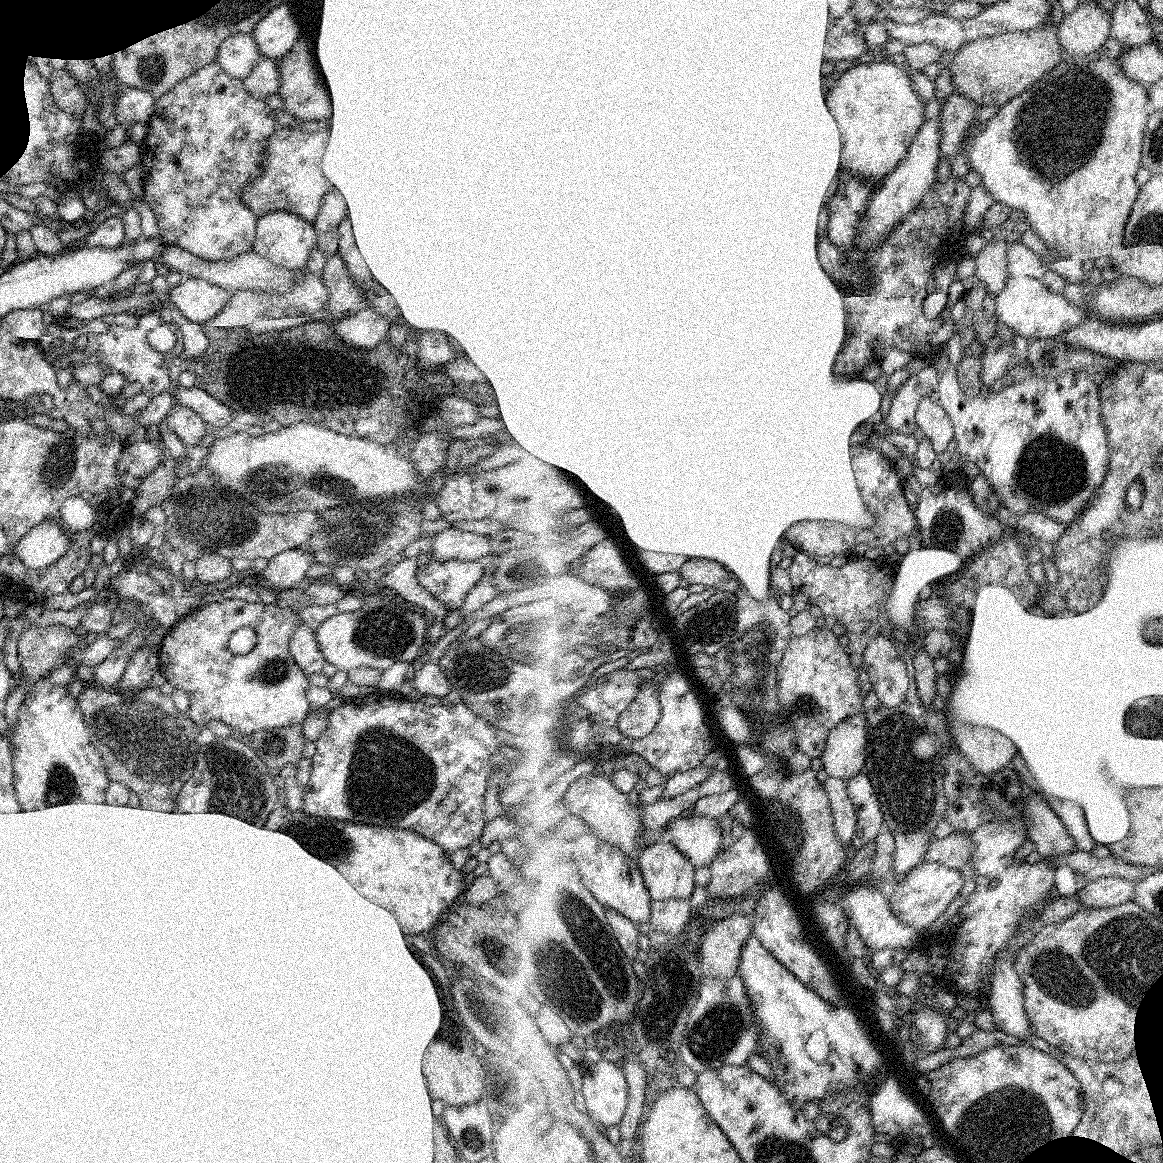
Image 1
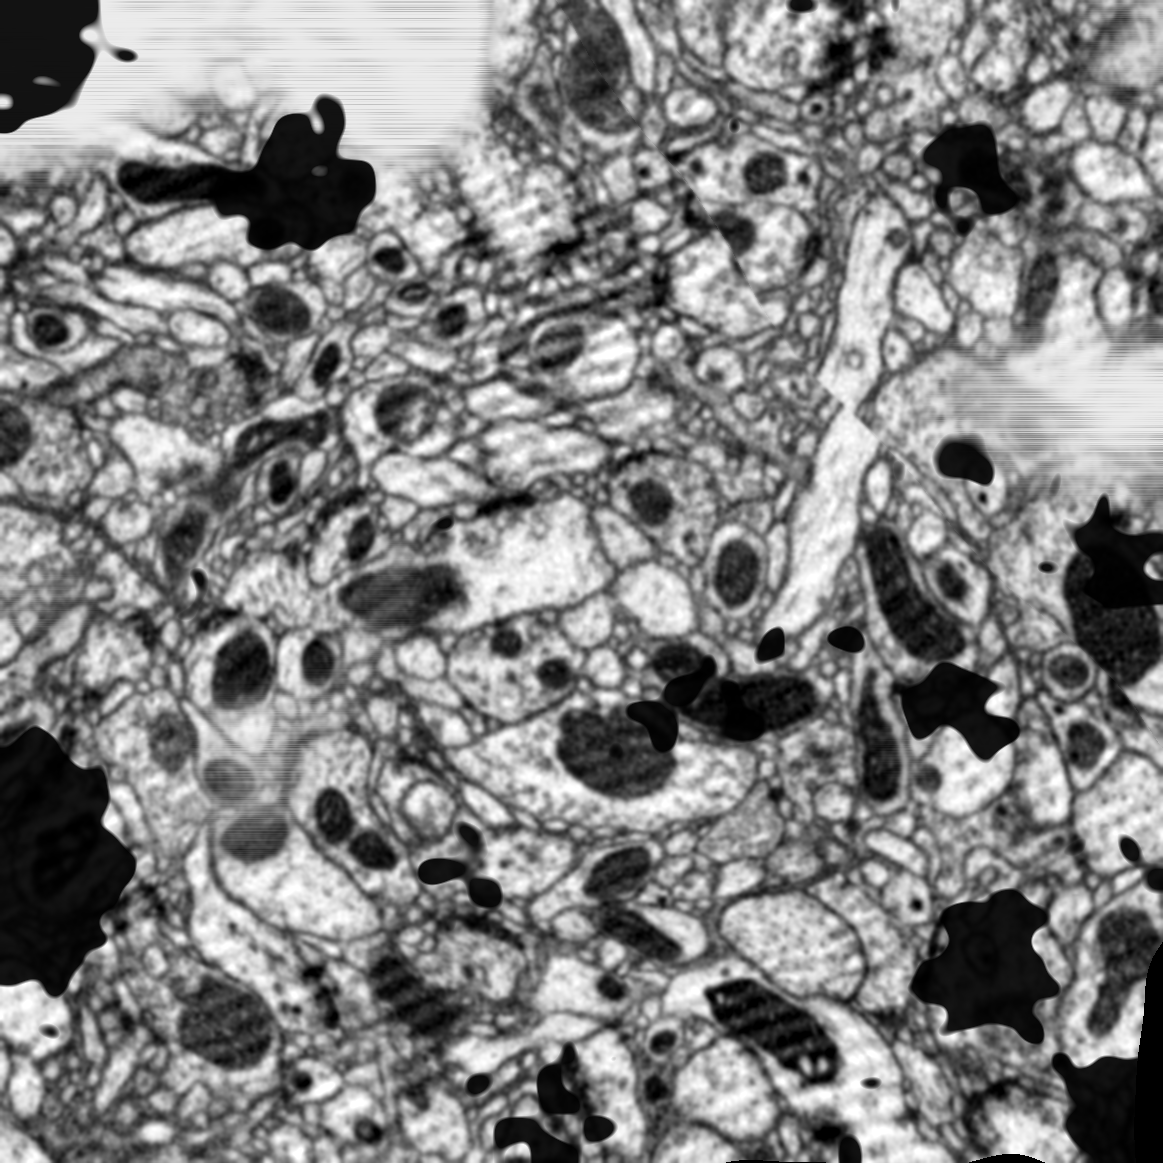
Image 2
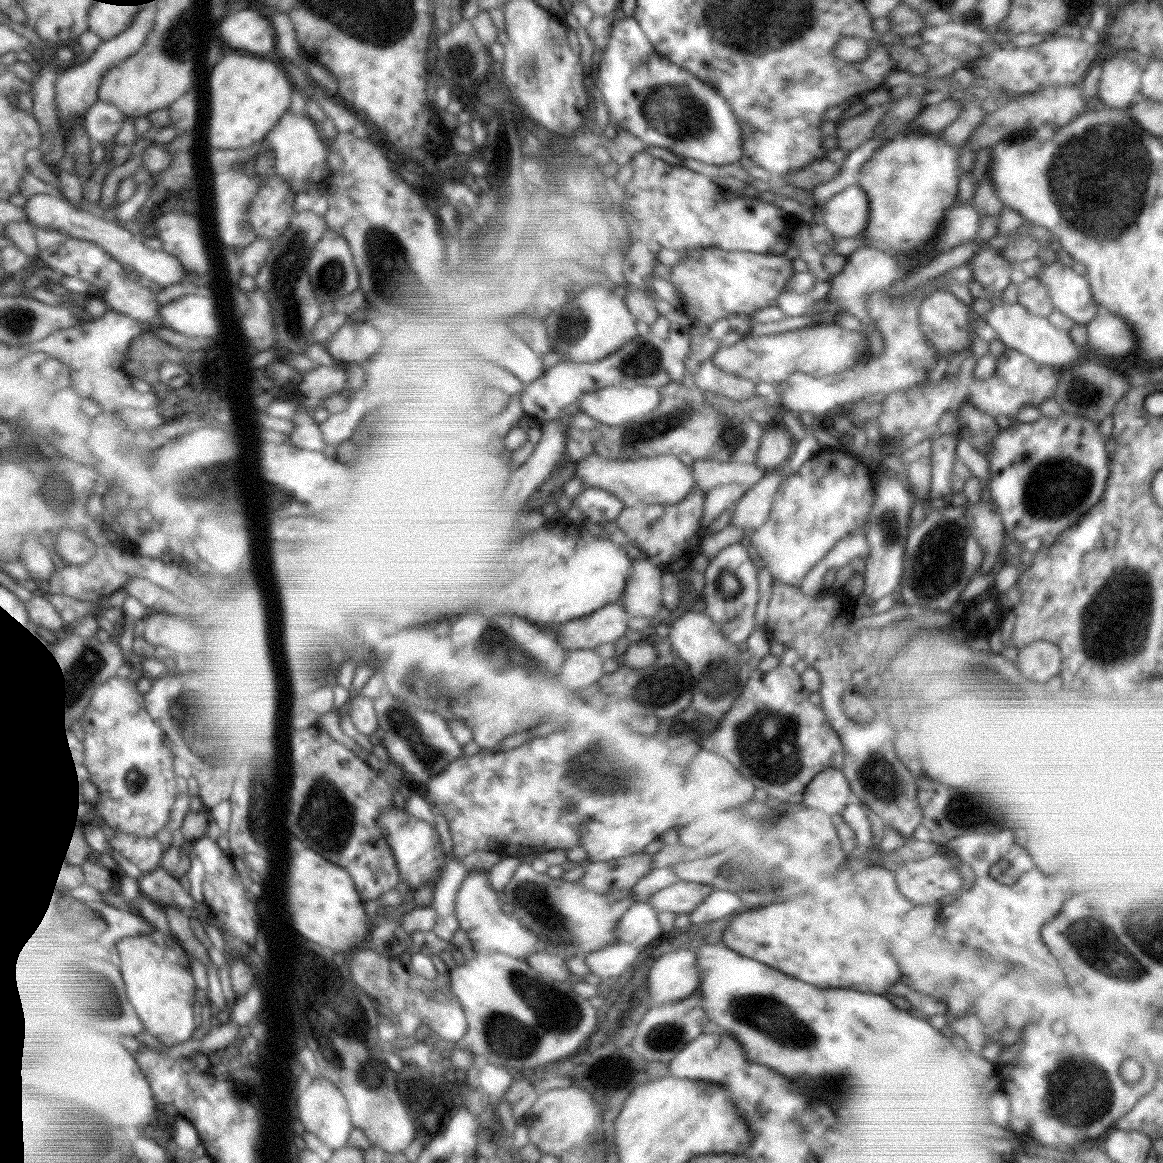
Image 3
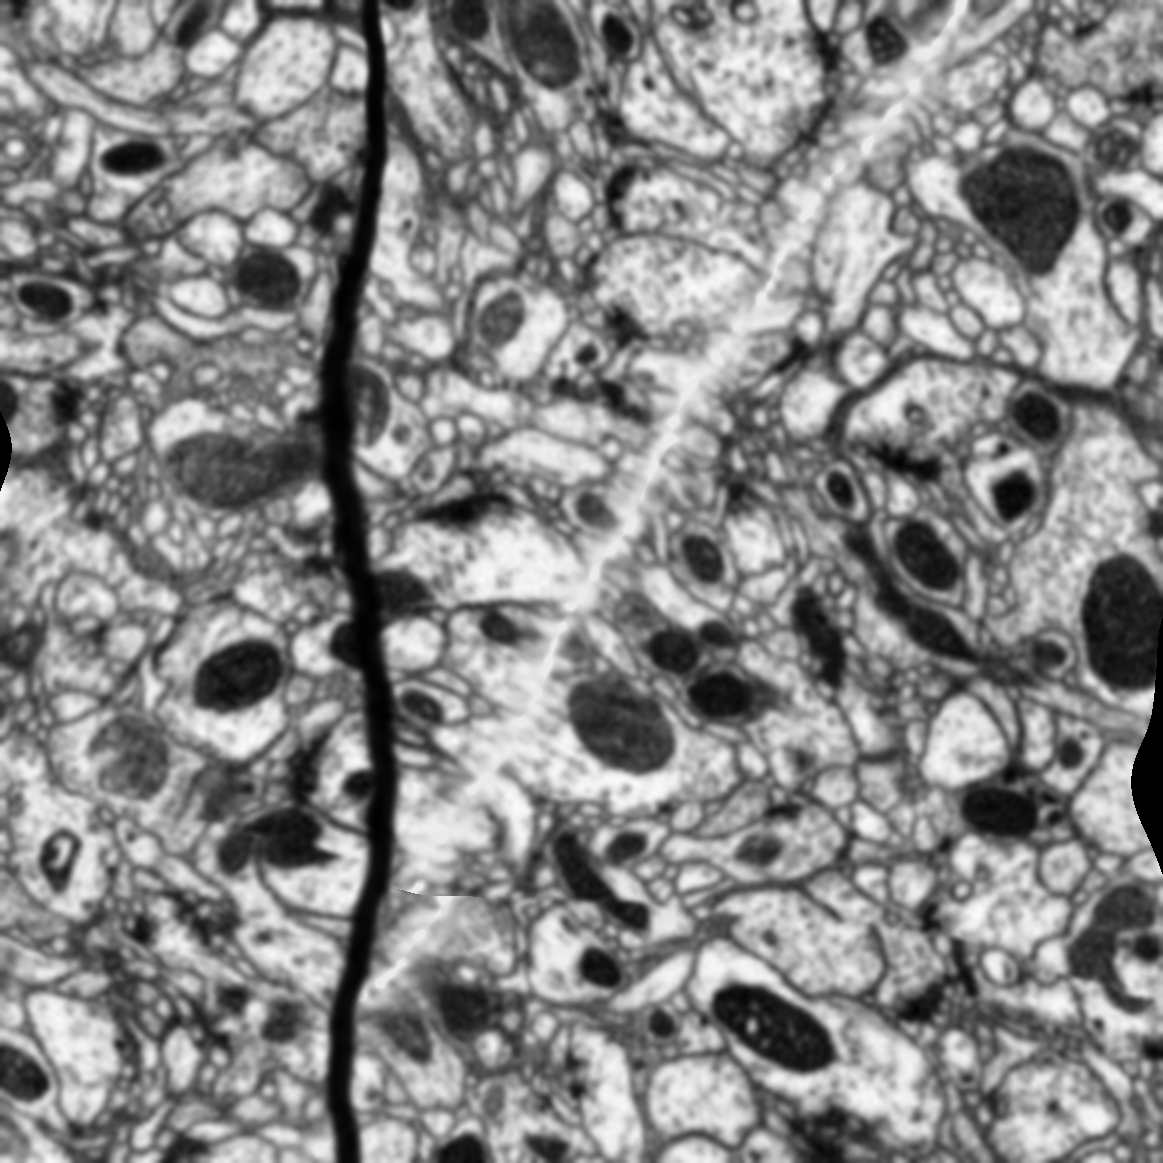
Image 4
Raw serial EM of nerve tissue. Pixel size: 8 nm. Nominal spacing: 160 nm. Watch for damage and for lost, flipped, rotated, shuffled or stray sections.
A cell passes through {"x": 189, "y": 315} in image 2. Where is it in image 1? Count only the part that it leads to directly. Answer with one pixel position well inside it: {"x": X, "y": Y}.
{"x": 200, "y": 301}

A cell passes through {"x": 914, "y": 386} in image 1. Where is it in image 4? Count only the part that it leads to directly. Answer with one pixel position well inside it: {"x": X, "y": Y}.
{"x": 955, "y": 395}

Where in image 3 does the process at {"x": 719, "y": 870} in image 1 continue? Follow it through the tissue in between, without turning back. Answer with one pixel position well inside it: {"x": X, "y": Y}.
{"x": 722, "y": 904}

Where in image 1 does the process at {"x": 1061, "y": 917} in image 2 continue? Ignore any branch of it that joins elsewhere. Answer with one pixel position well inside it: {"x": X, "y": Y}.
{"x": 1052, "y": 838}

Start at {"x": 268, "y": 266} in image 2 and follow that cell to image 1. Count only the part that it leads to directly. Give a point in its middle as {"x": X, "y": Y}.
{"x": 286, "y": 239}

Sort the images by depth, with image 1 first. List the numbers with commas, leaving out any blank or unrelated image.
1, 3, 4, 2

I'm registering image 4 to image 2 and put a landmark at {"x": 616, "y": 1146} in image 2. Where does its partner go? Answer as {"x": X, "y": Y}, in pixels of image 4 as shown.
{"x": 609, "y": 1141}

